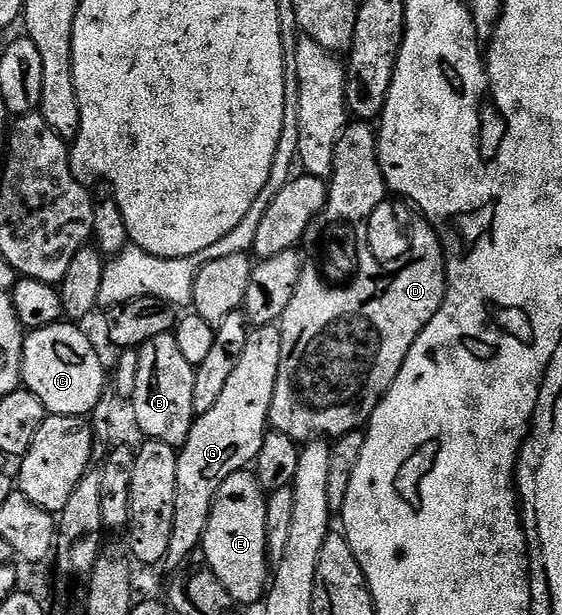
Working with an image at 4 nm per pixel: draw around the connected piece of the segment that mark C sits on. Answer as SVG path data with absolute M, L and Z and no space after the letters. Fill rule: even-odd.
M60 321L45 329L30 332L23 340L23 377L22 386L32 391L47 410L48 415L77 415L87 417L94 412L97 404L105 397L109 387L109 371L103 368L103 359L91 339L82 331L82 326L71 321Z

